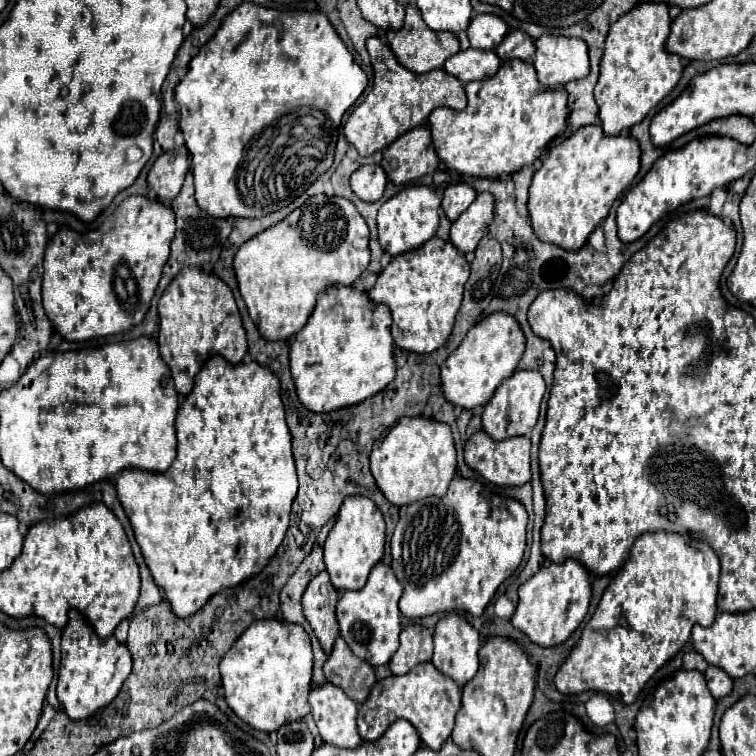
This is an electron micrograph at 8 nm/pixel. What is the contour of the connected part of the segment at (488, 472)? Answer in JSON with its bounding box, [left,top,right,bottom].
[464,432,532,486]

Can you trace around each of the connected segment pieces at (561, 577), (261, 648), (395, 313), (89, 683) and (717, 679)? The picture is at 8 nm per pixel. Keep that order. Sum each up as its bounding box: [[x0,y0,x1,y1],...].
[[512,560,592,648],[220,620,312,732],[368,236,470,352],[58,612,132,720],[704,666,732,700]]

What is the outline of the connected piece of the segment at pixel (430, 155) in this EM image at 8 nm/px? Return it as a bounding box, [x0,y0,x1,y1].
[382,126,440,184]

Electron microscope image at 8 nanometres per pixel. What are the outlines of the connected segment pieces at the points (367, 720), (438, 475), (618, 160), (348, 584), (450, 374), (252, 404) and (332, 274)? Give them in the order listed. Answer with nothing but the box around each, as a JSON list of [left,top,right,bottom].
[[358,662,462,750],[370,416,456,506],[528,124,640,250],[324,496,386,590],[442,312,524,408],[116,354,298,618],[234,194,368,340]]

